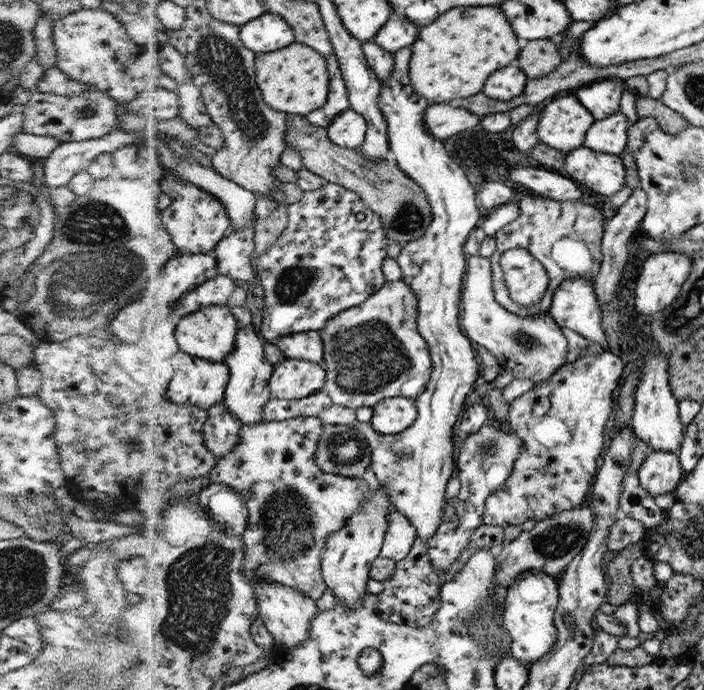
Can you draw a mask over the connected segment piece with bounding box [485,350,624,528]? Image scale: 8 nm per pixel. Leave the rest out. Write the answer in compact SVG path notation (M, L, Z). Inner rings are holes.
M604 350L600 354L585 353L572 363L562 365L558 374L534 384L523 396L509 405L509 422L514 434L526 444L525 452L518 457L514 470L508 480L485 502L485 523L492 527L507 527L522 524L526 520L536 522L552 517L562 511L578 508L586 498L592 476L596 474L596 458L604 446L606 422L610 420L612 408L615 408L614 390L618 388L624 374L624 362L616 352Z

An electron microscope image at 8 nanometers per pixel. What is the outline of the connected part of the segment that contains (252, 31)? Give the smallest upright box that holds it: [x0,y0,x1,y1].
[241,13,297,53]

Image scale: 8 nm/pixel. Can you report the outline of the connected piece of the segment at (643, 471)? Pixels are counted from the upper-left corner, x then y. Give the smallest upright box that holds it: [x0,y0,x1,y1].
[638,450,685,497]

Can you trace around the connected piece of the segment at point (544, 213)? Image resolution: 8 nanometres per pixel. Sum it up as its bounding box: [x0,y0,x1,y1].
[491,192,606,317]

